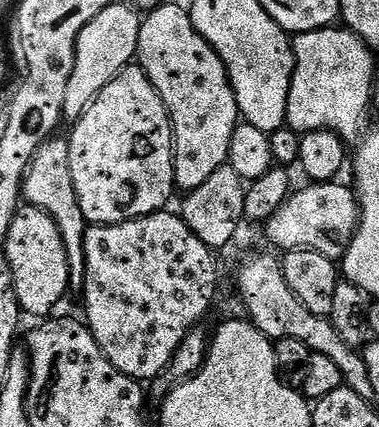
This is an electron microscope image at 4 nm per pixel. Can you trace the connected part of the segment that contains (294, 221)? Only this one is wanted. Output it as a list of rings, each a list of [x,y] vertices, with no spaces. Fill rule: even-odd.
[[[311,182],[300,190],[292,191],[281,206],[279,212],[266,221],[267,236],[283,248],[284,253],[297,248],[313,250],[317,254],[325,254],[325,258],[336,262],[342,261],[344,254],[353,242],[355,232],[359,228],[359,197],[354,187],[347,188],[340,182]]]

